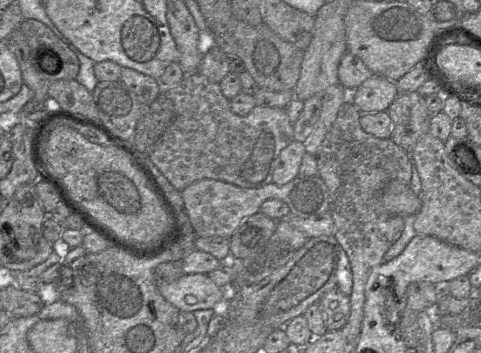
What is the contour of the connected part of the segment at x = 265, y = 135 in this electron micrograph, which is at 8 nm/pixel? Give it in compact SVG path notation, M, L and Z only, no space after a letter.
M199 72L186 74L183 80L176 86L170 88L161 88L161 94L169 98L175 108L175 119L173 123L166 129L152 150L148 153L149 160L163 174L169 183L177 190L182 191L194 182L202 179L215 179L234 184L241 188L260 188L272 182L272 175L277 164L280 152L287 147L294 139L293 124L289 121L286 109L277 107L255 106L254 109L244 116L239 116L232 112L230 108L230 100L222 93L219 83L210 81L206 76Z

